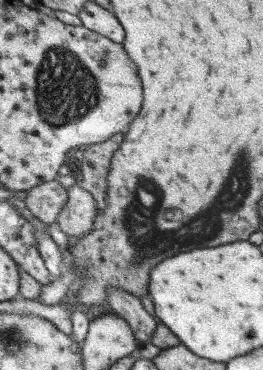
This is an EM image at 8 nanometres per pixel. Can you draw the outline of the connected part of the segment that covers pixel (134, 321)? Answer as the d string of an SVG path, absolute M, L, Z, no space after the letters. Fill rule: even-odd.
M107 287L105 301L111 311L125 319L137 342L149 343L151 333L155 331L155 319L145 311L137 297L115 287Z

